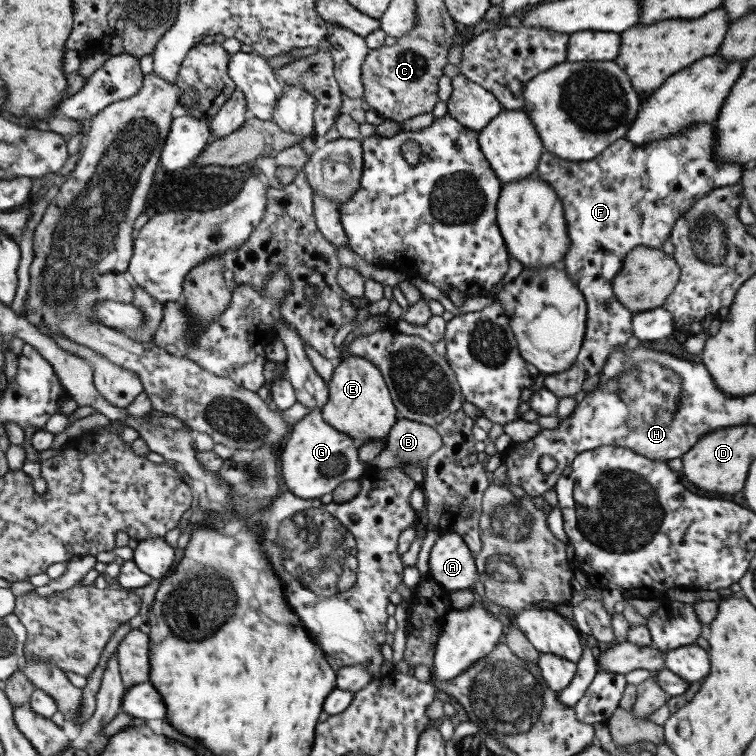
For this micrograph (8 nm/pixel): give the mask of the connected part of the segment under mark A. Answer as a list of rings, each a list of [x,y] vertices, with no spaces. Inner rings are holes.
[[[447,532],[434,541],[428,557],[429,576],[447,593],[469,589],[478,580],[473,556],[461,536]]]

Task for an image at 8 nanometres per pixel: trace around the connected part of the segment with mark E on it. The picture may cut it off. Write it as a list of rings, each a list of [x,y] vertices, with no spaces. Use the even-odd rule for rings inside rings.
[[[350,355],[334,362],[326,387],[328,399],[320,413],[329,426],[347,434],[357,446],[365,441],[384,439],[388,435],[391,425],[396,421],[397,411],[382,374],[371,361]]]

